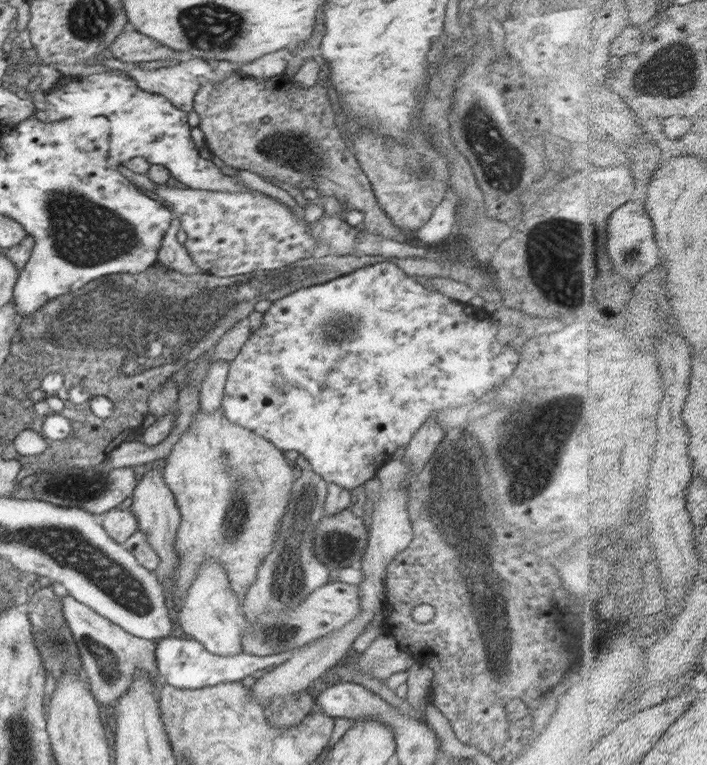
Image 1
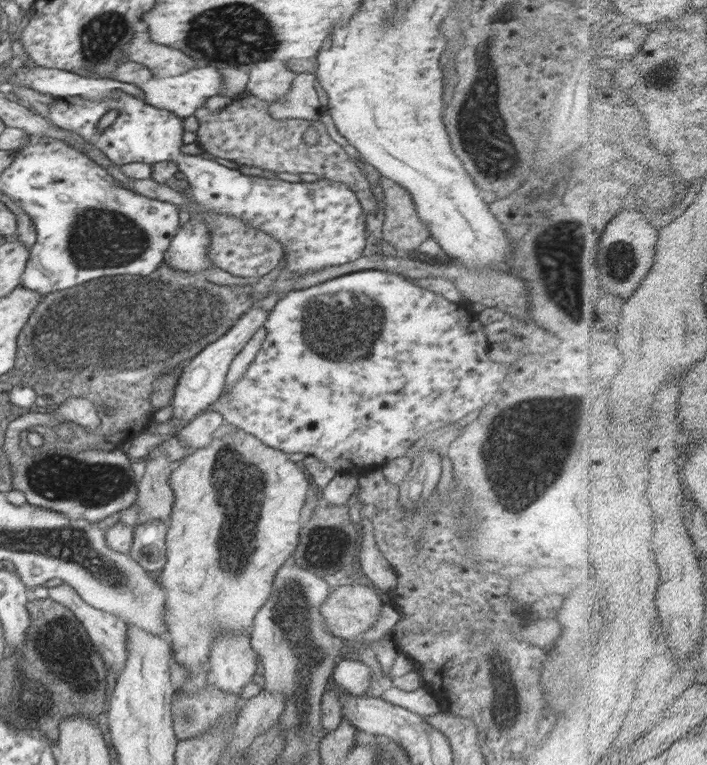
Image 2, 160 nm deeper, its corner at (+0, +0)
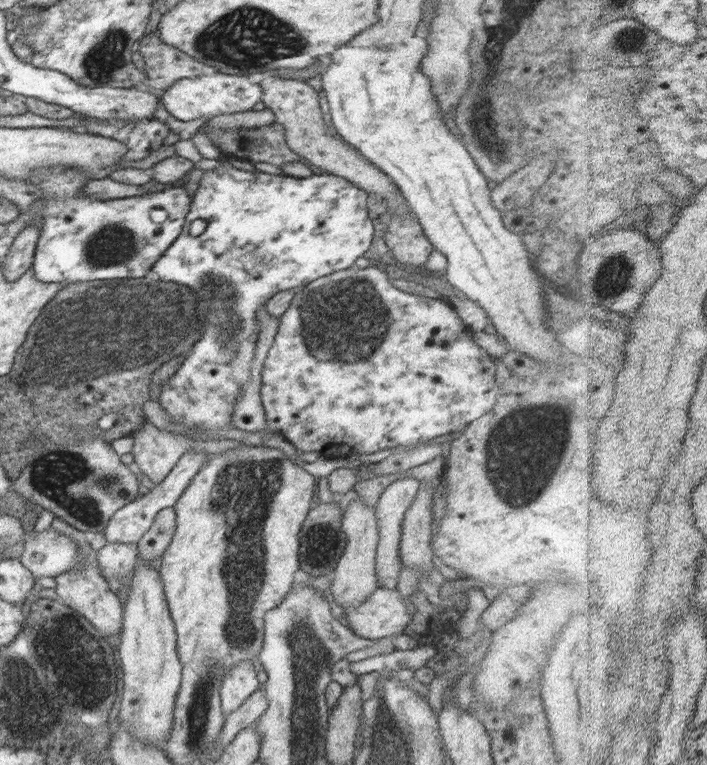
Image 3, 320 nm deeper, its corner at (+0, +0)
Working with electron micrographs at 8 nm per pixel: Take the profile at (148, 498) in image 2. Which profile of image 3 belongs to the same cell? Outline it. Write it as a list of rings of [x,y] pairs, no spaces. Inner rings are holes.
[[[146,420],[142,422],[136,430],[134,430],[130,435],[134,439],[134,448],[132,448],[131,454],[134,455],[134,461],[140,467],[142,473],[146,474],[152,482],[162,482],[170,471],[178,464],[178,461],[182,459],[182,456],[187,453],[203,453],[208,455],[222,454],[228,450],[238,449],[246,446],[240,440],[194,440],[190,437],[186,437],[182,434],[176,434],[172,432],[167,432],[160,430],[153,426],[153,424]]]

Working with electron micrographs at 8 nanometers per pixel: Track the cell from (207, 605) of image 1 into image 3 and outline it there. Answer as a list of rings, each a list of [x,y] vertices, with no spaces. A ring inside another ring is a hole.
[[[243,660],[232,667],[232,671],[222,679],[220,687],[221,711],[224,715],[234,712],[245,700],[262,688],[252,660]]]

